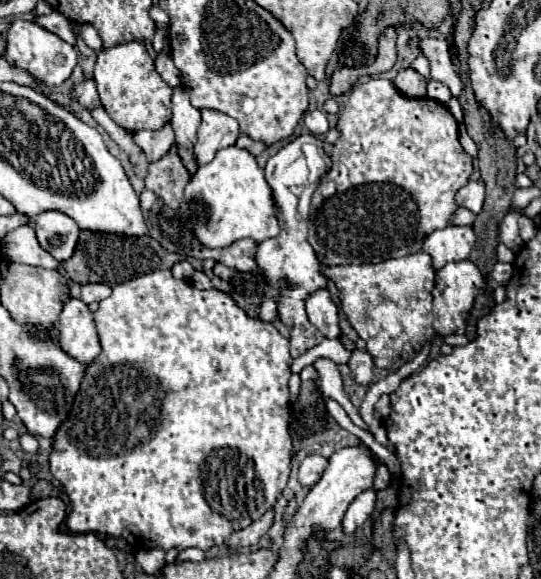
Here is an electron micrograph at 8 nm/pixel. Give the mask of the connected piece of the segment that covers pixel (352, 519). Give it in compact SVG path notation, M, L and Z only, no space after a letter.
M368 489L368 491L362 491L348 507L346 515L344 515L344 521L342 521L342 527L346 533L354 533L362 523L366 523L370 519L370 515L374 513L374 507L376 507L376 491L374 489Z

